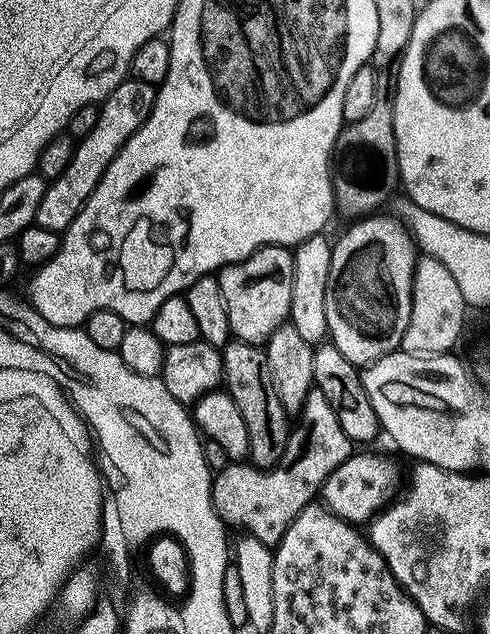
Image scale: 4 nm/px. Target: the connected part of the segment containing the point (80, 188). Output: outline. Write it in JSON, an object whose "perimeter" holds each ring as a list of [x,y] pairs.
{"perimeter":[[[127,77],[118,87],[105,96],[99,104],[95,129],[87,133],[77,144],[69,164],[57,175],[57,180],[49,183],[47,193],[43,193],[43,201],[39,204],[36,226],[43,229],[51,229],[58,233],[64,233],[79,217],[83,205],[95,193],[95,185],[107,173],[107,165],[115,161],[119,149],[127,145],[127,141],[147,121],[147,117],[153,112],[157,87],[147,85],[138,79]]]}

